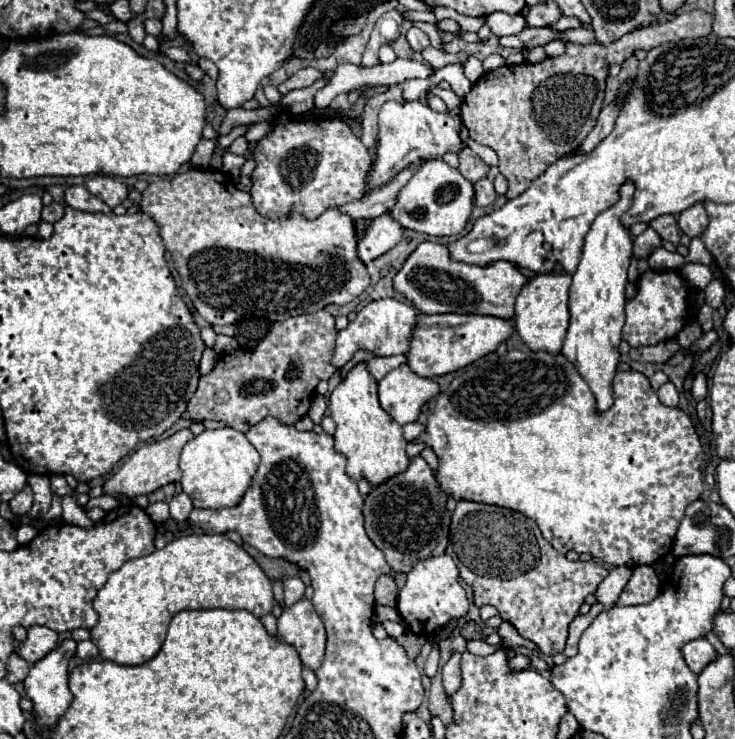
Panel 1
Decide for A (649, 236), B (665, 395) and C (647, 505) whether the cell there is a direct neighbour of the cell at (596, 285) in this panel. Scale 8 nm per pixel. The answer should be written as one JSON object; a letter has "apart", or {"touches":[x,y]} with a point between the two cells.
{"A":{"touches":[632,247]},"B":"apart","C":{"touches":[589,386]}}

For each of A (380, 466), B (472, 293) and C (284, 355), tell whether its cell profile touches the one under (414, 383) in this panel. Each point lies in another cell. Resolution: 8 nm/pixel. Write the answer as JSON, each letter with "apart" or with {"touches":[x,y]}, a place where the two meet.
{"A":{"touches":[384,409]},"B":"apart","C":"apart"}

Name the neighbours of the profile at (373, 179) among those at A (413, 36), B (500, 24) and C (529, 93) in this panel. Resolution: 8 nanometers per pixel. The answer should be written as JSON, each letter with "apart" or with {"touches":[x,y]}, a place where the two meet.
{"A":"apart","B":"apart","C":{"touches":[459,116]}}

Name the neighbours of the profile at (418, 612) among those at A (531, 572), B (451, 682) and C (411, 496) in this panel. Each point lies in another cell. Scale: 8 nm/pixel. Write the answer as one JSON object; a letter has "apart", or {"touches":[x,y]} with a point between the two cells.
{"A":{"touches":[454,562]},"B":"apart","C":{"touches":[424,559]}}

